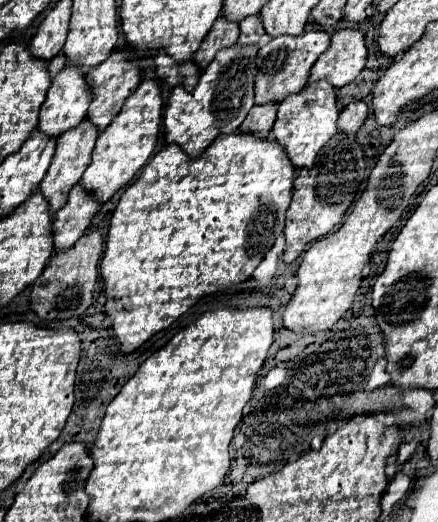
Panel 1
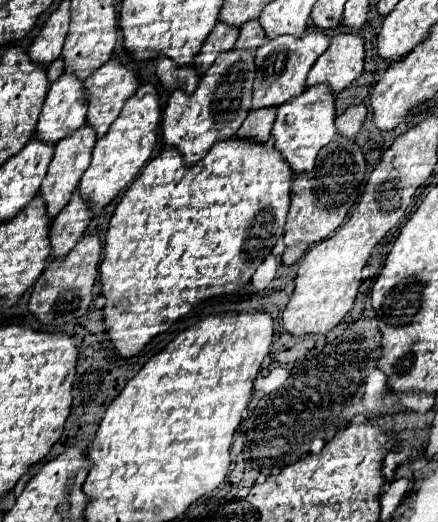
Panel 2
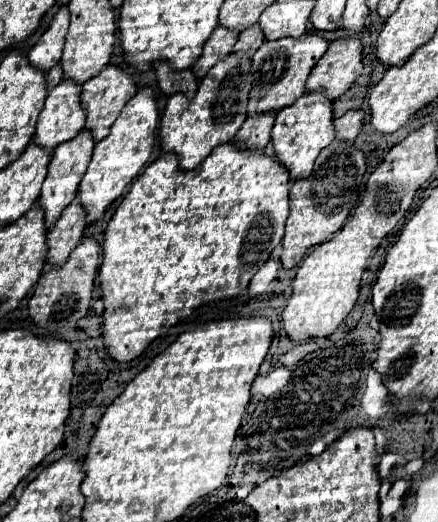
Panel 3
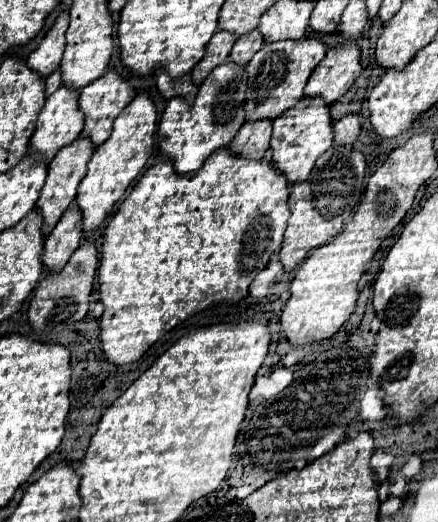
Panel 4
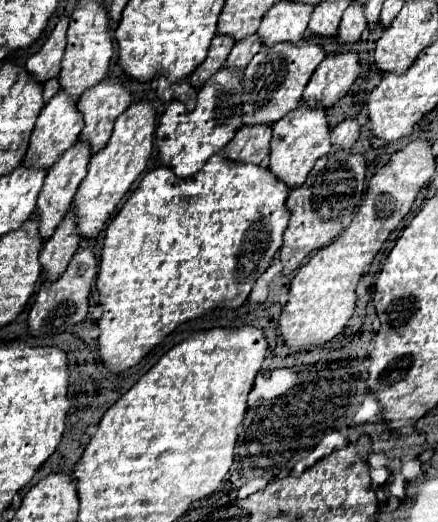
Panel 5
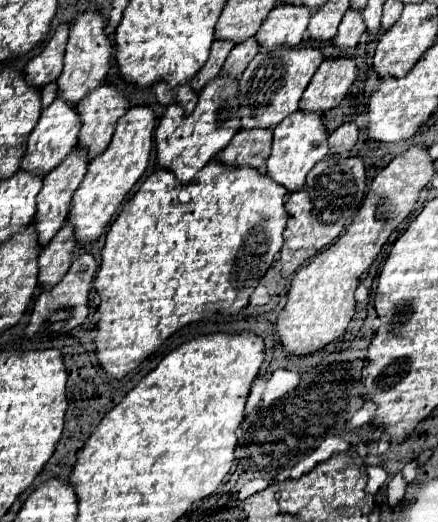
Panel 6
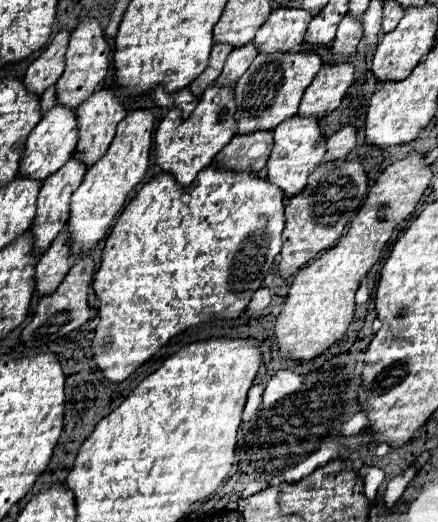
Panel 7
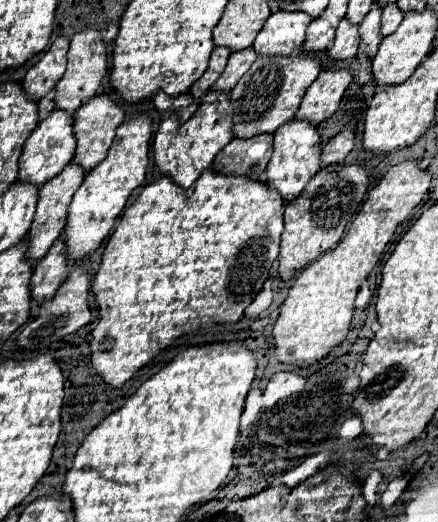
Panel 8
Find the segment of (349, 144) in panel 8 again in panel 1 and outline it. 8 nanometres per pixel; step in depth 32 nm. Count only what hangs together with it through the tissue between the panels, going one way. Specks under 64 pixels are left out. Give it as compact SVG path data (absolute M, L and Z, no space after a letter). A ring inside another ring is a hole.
M354 100L354 102L350 102L350 104L340 112L338 130L340 130L340 132L346 132L346 134L358 132L358 128L362 126L366 114L368 114L368 106L366 106L364 100Z

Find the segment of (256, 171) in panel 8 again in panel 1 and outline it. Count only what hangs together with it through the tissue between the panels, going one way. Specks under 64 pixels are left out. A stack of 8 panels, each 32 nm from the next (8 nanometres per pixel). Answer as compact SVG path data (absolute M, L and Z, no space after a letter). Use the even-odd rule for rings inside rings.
M274 102L252 106L240 132L254 132L256 130L258 134L268 136L268 130L272 128L272 124L276 120L276 108L278 108L278 104L274 104Z

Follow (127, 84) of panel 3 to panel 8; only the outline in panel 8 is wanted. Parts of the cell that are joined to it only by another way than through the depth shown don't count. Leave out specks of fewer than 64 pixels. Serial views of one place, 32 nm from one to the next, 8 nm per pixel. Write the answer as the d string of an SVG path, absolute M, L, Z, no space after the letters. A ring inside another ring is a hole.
M106 92L96 94L82 104L74 114L74 132L78 140L74 162L88 172L98 160L104 160L124 116L122 106Z

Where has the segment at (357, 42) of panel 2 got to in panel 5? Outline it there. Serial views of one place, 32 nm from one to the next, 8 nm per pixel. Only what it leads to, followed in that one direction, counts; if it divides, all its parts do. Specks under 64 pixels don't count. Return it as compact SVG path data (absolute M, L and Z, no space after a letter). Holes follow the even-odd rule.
M342 50L328 54L312 74L304 88L304 102L314 106L316 102L330 108L334 106L352 86L360 74L358 52Z

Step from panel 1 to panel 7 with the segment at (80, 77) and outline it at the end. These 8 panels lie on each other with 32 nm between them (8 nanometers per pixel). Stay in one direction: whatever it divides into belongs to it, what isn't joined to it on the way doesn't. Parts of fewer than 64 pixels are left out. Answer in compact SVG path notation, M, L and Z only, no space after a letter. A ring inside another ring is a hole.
M56 102L48 112L44 112L42 120L30 132L26 140L26 152L20 160L20 174L44 180L52 172L56 172L60 166L64 166L64 162L76 150L76 142L78 142L78 116L74 114L74 110Z

